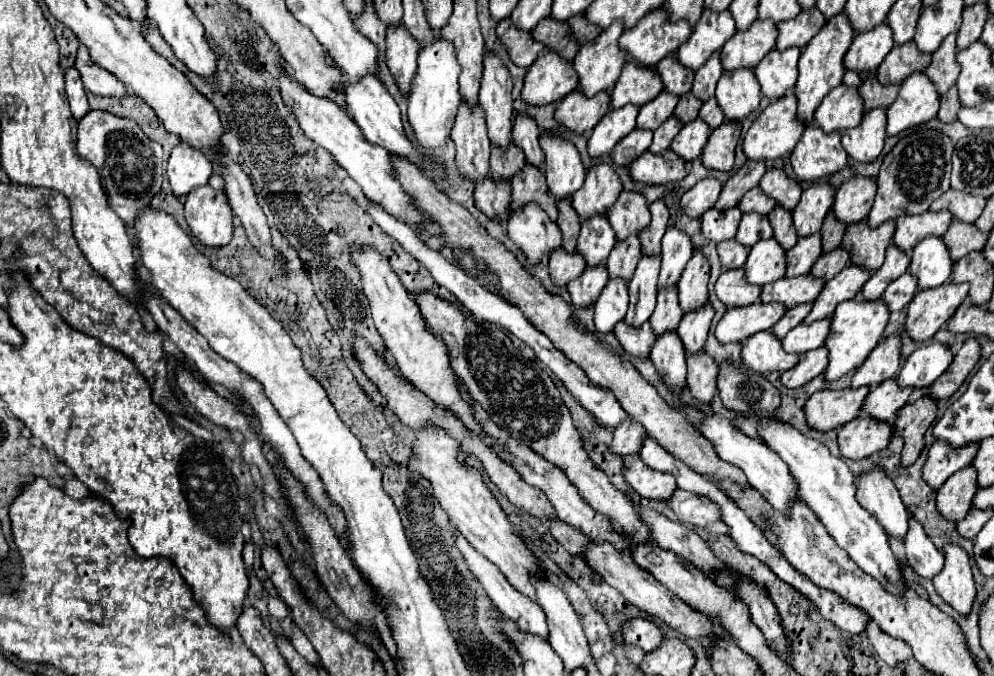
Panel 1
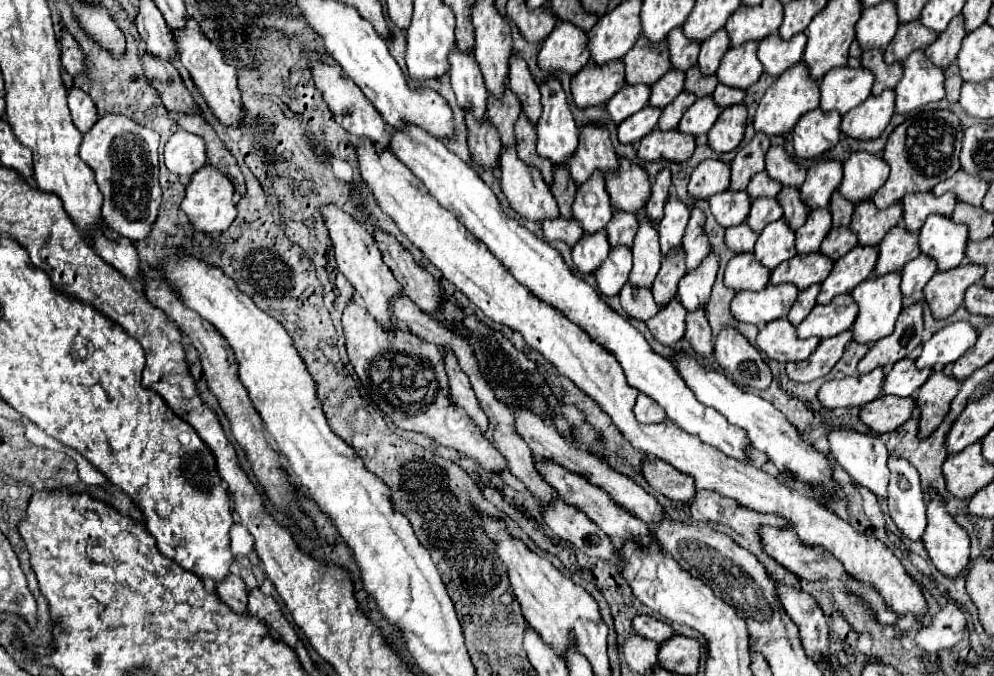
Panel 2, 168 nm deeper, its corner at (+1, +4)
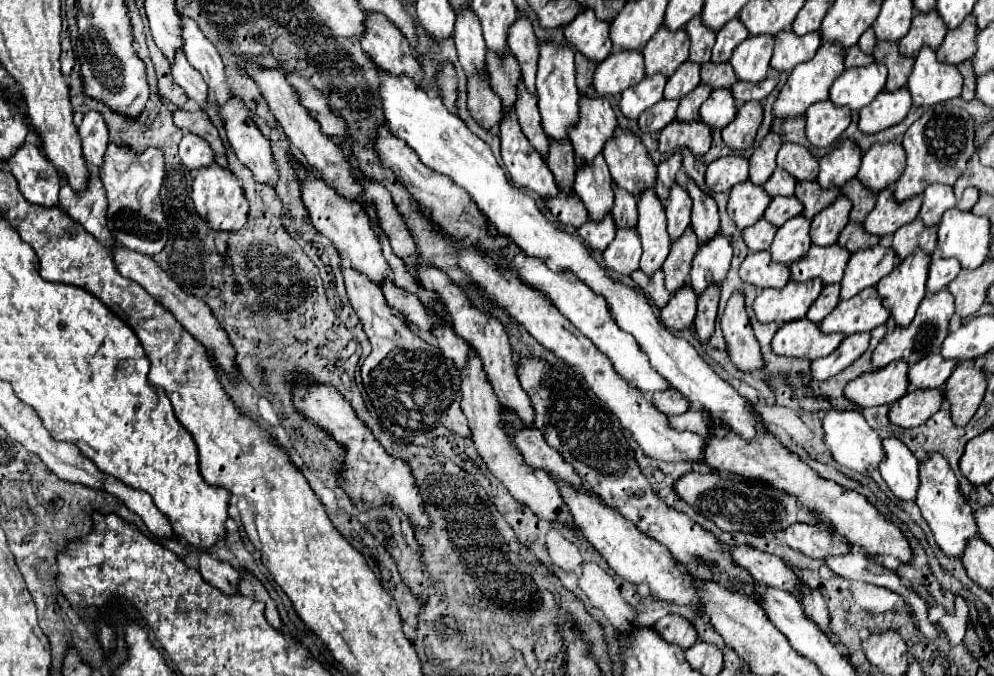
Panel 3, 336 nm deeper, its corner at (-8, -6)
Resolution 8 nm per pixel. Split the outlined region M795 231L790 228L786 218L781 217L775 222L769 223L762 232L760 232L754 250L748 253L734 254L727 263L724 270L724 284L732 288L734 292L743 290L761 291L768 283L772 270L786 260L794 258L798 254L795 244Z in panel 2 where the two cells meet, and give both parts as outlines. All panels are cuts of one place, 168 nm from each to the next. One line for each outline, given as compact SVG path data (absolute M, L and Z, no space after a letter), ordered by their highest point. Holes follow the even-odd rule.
M781 217L769 223L760 232L754 250L752 250L756 262L760 262L760 265L768 270L775 270L781 263L798 254L795 239L795 231L790 228L786 218Z
M752 251L734 254L724 270L724 284L734 292L757 292L770 283L771 274L771 270L756 262Z

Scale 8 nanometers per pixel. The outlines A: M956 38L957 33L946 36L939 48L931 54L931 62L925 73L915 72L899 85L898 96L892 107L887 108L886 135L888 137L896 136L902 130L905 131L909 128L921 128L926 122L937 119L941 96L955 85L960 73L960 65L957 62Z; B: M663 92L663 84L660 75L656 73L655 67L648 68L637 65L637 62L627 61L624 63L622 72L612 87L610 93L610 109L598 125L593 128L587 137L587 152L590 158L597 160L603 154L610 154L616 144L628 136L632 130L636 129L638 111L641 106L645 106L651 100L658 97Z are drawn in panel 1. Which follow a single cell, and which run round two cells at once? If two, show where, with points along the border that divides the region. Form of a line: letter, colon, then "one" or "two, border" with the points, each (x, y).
A: two, border (925, 72), (925, 75), (940, 97)
B: two, border (639, 107), (628, 103), (618, 108), (610, 109)

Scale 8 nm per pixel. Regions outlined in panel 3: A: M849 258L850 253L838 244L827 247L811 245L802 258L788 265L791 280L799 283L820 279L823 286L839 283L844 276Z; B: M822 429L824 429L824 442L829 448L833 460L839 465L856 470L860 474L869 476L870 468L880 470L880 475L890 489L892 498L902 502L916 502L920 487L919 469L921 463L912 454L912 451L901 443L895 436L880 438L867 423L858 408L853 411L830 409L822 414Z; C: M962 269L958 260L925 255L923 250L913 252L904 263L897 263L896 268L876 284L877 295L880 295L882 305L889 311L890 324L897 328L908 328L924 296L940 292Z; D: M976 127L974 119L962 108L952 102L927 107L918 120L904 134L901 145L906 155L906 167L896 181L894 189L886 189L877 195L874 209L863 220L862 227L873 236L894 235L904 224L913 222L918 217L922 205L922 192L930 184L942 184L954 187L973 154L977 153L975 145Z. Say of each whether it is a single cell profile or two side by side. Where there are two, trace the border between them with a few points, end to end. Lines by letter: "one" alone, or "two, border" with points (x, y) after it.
A: one
B: two, border (883, 439), (881, 443), (884, 458), (878, 467), (879, 469)
C: two, border (932, 256), (924, 285), (927, 292)
D: two, border (893, 189), (892, 195), (897, 202), (904, 202), (908, 198), (919, 196)

